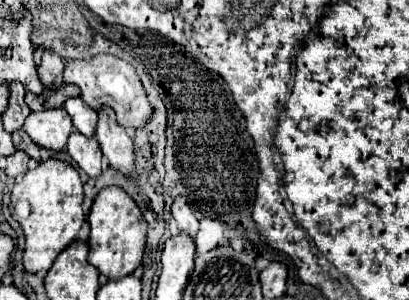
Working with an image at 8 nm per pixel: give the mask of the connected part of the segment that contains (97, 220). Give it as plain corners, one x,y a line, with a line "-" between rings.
105,188
93,202
89,214
89,256
87,260
109,280
119,280
123,276
133,274
141,266
143,250
145,250
145,234
147,222
139,210
139,206
121,190
121,188

